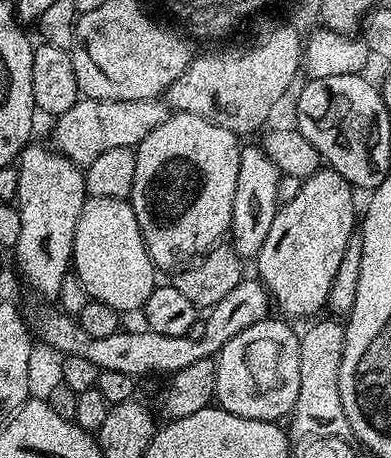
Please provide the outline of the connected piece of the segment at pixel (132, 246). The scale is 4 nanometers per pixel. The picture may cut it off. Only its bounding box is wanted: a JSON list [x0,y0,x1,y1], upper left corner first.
[71,197,157,312]

